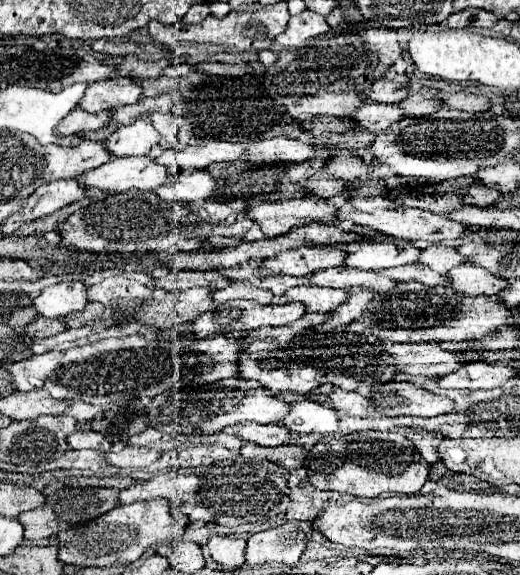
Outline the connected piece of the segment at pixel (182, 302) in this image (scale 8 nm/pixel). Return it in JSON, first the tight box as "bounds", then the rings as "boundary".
{"bounds":[176,287,215,321],"boundary":[[[193,287],[193,289],[180,292],[176,306],[181,306],[181,319],[193,321],[199,315],[207,313],[209,309],[213,309],[215,301],[211,299],[209,289]]]}

